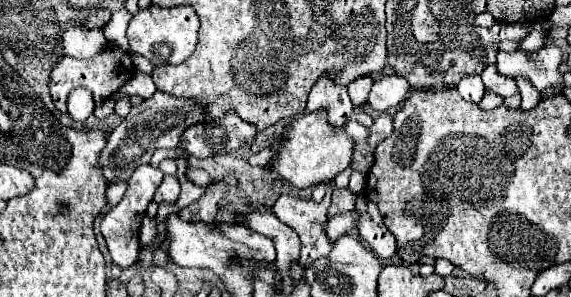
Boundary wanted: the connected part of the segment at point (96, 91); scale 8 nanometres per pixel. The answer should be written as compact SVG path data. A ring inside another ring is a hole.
M106 44L106 48L102 52L98 52L96 56L92 58L86 58L86 60L76 60L72 56L64 56L60 58L52 72L50 72L50 96L52 96L52 102L54 106L64 114L66 112L66 98L70 94L70 90L74 88L88 88L92 94L94 94L94 102L96 106L102 106L108 98L112 98L120 86L124 82L128 82L132 76L136 74L136 68L132 64L132 58L128 52L124 52L122 48L118 46L112 46L112 44Z

